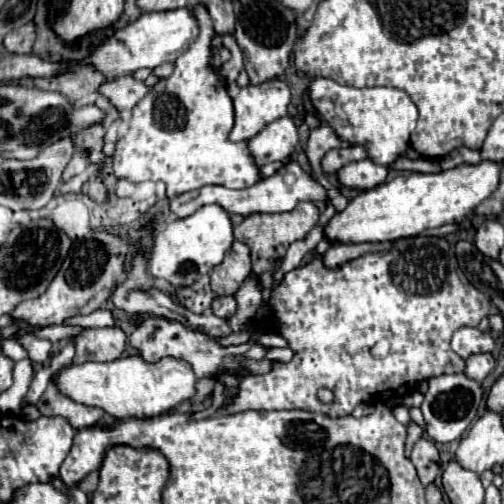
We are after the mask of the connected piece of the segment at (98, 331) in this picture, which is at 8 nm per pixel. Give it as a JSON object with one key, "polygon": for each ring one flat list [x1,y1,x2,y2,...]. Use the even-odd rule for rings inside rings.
{"polygon":[[87,328,83,334,75,338,77,342,77,354,73,358,73,364,81,362,113,362,117,360,123,350,127,336,121,328]]}

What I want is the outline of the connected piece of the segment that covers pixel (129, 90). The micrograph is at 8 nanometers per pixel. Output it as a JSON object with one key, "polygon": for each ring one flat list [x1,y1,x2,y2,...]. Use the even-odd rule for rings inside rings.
{"polygon":[[117,76,117,78,105,80,99,86,101,96,105,96,119,112,131,110,147,94,147,90,149,86,135,80,133,76]]}

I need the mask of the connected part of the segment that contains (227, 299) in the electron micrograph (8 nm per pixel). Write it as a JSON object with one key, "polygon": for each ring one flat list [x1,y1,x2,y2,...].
{"polygon":[[223,296,223,298,215,298,215,302,213,302,213,314,215,316,221,316,221,318,225,318,225,320,229,320,233,314,235,314,235,310,237,310,237,302,235,302,235,298,233,296]]}

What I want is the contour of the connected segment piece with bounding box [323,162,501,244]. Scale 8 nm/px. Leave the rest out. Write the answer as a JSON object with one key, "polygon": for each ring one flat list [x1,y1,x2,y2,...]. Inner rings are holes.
{"polygon":[[481,162,479,166,457,166,441,174,403,174,389,182,383,182,371,190,363,190,347,208,337,212,325,226,323,234,337,244,361,244,361,242,393,242,399,238,417,236,423,230,439,228,449,222,459,222,471,210,485,200,499,184,501,164]]}

